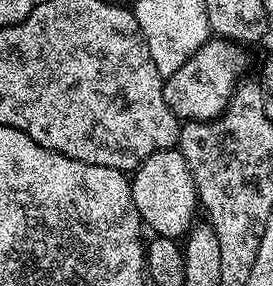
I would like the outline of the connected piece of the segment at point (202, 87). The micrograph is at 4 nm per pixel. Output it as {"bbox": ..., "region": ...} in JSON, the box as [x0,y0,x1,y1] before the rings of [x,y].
{"bbox":[163,38,242,121],"region":[[[212,38],[203,44],[163,85],[166,105],[180,121],[206,121],[220,117],[228,109],[235,87],[240,81],[242,59],[231,56],[234,43]]]}

